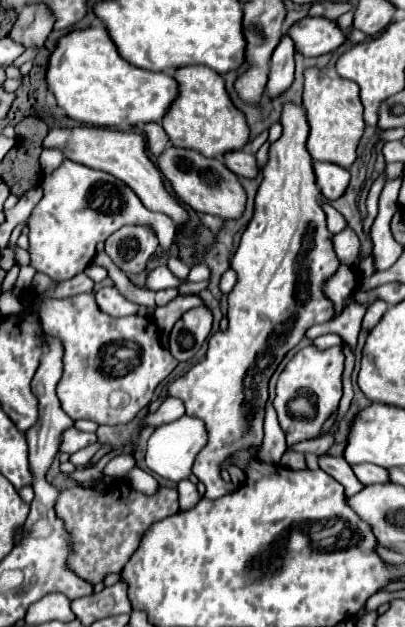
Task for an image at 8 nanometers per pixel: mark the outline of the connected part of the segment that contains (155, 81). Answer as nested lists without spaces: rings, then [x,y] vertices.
[[[91,26],[87,30],[75,30],[63,36],[49,58],[47,84],[57,98],[57,106],[65,110],[65,114],[77,122],[97,126],[97,128],[127,128],[127,126],[143,126],[149,122],[161,122],[163,114],[171,108],[179,84],[171,74],[165,72],[149,72],[141,70],[127,60],[121,58],[113,40],[107,34],[105,26]]]

